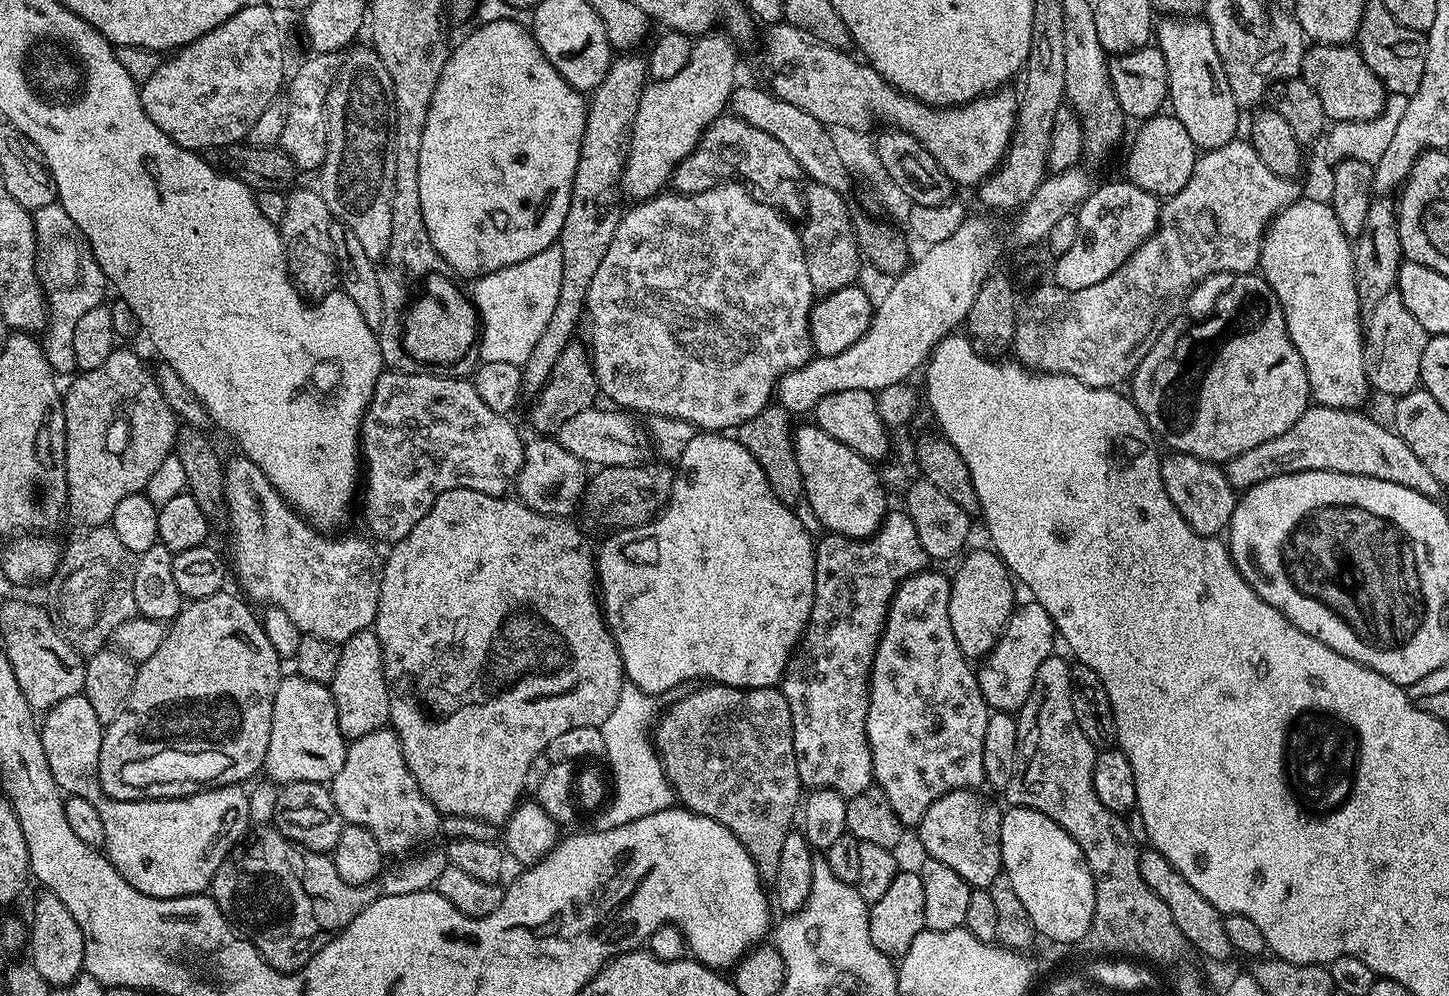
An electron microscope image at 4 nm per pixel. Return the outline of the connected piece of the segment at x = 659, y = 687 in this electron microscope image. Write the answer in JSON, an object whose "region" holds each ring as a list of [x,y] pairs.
{"region":[[[697,431],[696,436],[690,438],[686,450],[682,450],[677,464],[680,465],[675,465],[674,468],[676,477],[672,496],[665,504],[663,512],[638,528],[613,531],[609,535],[612,537],[605,542],[604,549],[595,553],[598,599],[604,609],[604,622],[618,646],[627,683],[654,697],[659,697],[660,692],[668,692],[687,680],[725,684],[731,688],[775,688],[784,679],[788,659],[796,651],[800,637],[804,635],[814,606],[816,550],[813,533],[808,532],[795,516],[793,509],[783,504],[774,494],[774,490],[770,490],[770,482],[766,482],[762,466],[758,466],[754,454],[750,454],[750,450],[746,450],[746,446],[742,446],[735,435]]]}

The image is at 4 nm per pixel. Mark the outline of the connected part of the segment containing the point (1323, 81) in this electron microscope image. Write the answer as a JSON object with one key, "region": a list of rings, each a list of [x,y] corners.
{"region":[[[1312,44],[1305,51],[1300,67],[1302,78],[1318,94],[1322,110],[1329,121],[1345,120],[1348,123],[1366,123],[1381,115],[1385,106],[1386,89],[1366,66],[1360,49],[1342,44]]]}

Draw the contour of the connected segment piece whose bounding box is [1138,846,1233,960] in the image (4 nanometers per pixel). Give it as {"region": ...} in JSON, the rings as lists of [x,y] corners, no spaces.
{"region":[[[1148,846],[1141,851],[1138,870],[1142,874],[1142,882],[1146,882],[1146,886],[1150,886],[1150,890],[1162,898],[1162,902],[1166,902],[1170,914],[1174,914],[1178,930],[1182,930],[1193,949],[1197,948],[1202,955],[1209,956],[1212,960],[1224,960],[1233,955],[1222,913],[1210,906],[1210,902],[1206,902],[1206,898],[1202,898],[1202,894],[1198,894],[1198,890],[1194,890],[1194,886],[1190,886],[1190,882],[1186,882],[1186,878],[1182,878],[1174,866],[1170,866],[1170,862],[1157,848]]]}

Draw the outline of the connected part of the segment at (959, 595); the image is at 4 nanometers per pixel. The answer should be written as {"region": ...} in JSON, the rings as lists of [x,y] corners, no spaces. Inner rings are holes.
{"region":[[[976,548],[972,553],[969,551],[959,561],[961,564],[957,566],[956,573],[950,576],[950,626],[962,654],[972,662],[983,661],[989,650],[996,645],[1018,604],[1016,592],[1012,589],[1012,573],[995,551],[985,548]]]}

